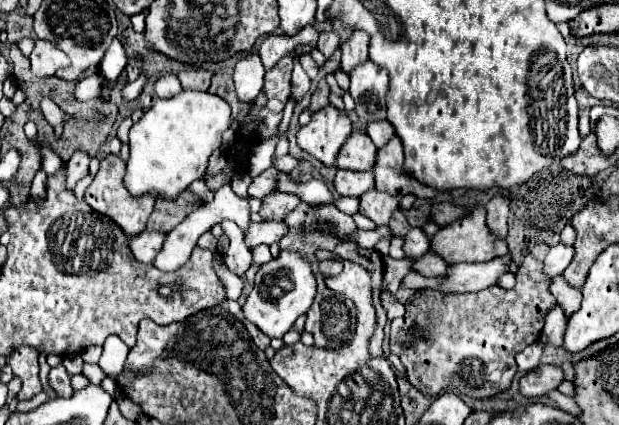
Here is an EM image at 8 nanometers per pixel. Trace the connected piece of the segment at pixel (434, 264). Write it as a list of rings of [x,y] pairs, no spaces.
[[[427,252],[413,264],[413,270],[425,277],[445,275],[450,265],[438,255]]]

